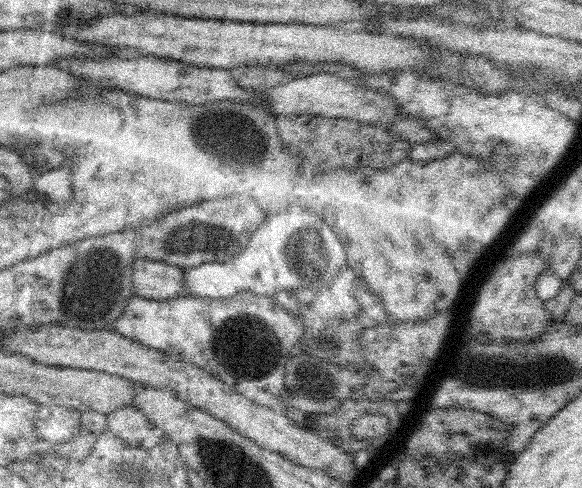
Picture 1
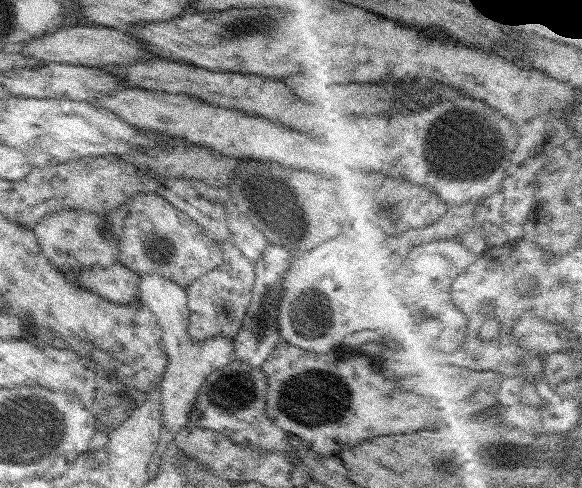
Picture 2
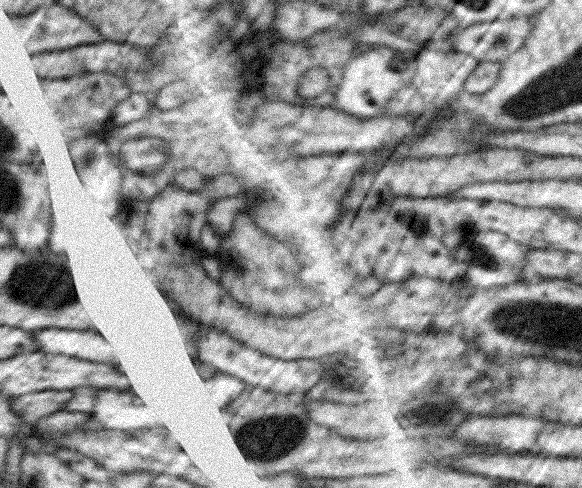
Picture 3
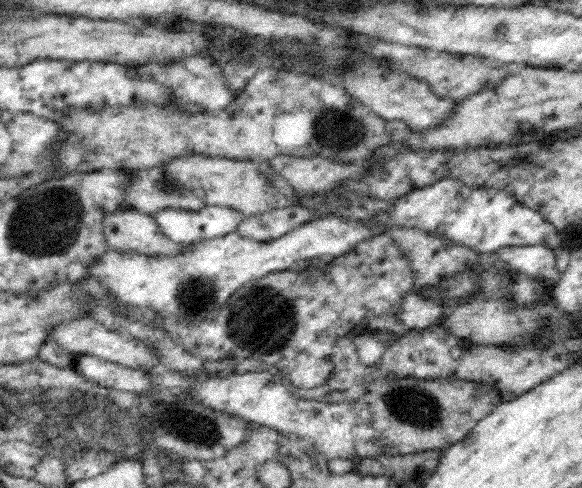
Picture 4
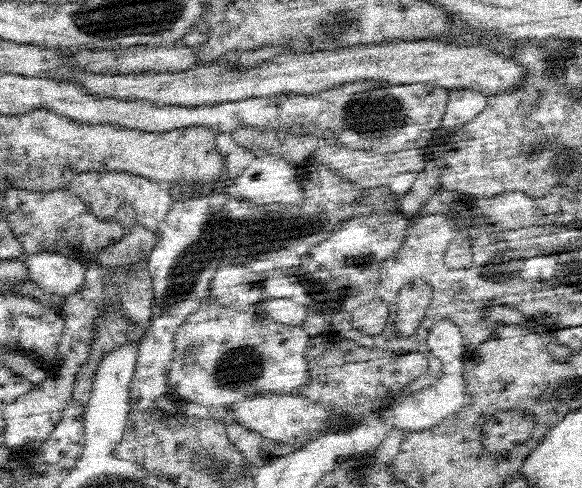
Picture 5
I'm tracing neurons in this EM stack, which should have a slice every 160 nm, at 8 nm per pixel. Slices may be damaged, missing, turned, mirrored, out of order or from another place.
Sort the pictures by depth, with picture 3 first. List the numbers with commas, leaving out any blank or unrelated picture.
3, 5, 2, 1, 4

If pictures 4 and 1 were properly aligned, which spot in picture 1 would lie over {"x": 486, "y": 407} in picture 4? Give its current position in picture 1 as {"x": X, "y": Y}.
{"x": 521, "y": 437}

